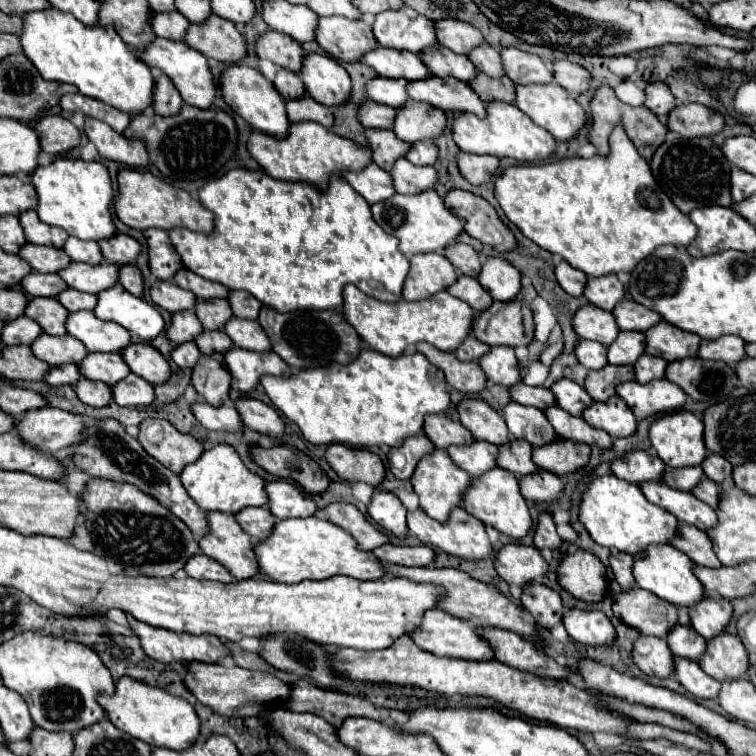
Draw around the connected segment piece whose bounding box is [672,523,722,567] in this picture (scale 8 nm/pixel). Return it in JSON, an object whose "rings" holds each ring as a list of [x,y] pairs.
{"rings":[[[680,523],[678,539],[674,539],[672,545],[676,549],[680,549],[682,553],[686,553],[696,565],[722,567],[722,563],[718,561],[716,553],[712,551],[710,537],[706,533],[702,533],[702,531],[698,531],[698,527],[690,527],[686,523]]]}

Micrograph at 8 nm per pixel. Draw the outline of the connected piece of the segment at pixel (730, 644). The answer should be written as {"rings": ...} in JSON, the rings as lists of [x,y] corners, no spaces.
{"rings":[[[722,633],[708,641],[708,649],[700,659],[700,667],[718,681],[738,681],[748,679],[750,659],[740,637]]]}

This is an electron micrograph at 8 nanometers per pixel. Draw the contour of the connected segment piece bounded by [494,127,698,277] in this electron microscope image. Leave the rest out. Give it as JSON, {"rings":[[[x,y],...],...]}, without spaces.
{"rings":[[[622,127],[610,135],[610,155],[602,157],[572,157],[546,165],[518,165],[508,167],[496,179],[496,199],[506,217],[536,245],[550,253],[562,255],[572,267],[584,271],[588,277],[602,277],[610,273],[632,273],[632,269],[650,257],[662,245],[686,249],[698,235],[698,227],[666,197],[658,185],[646,159],[640,157]]]}

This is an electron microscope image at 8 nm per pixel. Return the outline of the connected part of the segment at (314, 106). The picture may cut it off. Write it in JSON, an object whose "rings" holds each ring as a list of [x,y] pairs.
{"rings":[[[306,95],[306,99],[296,99],[294,103],[286,101],[286,111],[288,111],[288,119],[292,123],[316,121],[316,123],[328,127],[328,129],[334,125],[334,111],[316,103],[308,95]]]}

